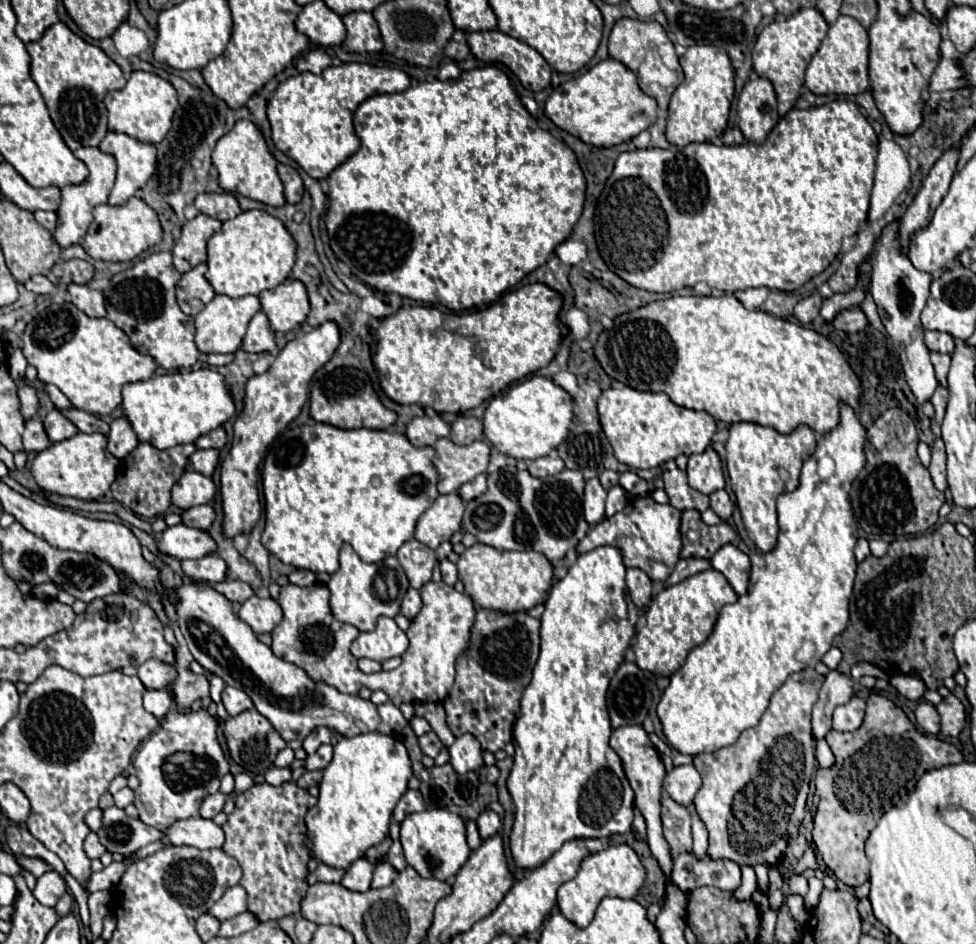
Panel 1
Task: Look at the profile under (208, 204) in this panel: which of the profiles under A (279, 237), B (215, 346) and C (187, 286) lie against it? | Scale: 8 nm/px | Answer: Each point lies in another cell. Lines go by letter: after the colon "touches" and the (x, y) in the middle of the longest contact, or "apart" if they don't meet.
A: touches (233, 217)
B: apart
C: apart

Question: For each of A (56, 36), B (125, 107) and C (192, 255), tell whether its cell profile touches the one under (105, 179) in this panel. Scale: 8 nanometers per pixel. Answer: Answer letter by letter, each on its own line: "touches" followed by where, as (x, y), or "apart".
A: touches (85, 147)
B: apart
C: apart

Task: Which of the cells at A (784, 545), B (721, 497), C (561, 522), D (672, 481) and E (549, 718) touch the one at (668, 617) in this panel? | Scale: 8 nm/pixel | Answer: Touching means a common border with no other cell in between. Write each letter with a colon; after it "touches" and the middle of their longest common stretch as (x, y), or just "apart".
A: touches (706, 638)
B: apart
C: apart
D: apart
E: touches (634, 636)

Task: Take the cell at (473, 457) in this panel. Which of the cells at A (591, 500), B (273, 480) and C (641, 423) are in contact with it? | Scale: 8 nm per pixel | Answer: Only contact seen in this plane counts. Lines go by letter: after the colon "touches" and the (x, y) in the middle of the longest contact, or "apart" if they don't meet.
A: apart
B: touches (436, 469)
C: apart

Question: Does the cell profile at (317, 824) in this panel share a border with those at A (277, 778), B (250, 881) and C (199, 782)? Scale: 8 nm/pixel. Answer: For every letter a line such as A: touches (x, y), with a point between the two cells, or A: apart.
A: apart
B: touches (306, 828)
C: apart

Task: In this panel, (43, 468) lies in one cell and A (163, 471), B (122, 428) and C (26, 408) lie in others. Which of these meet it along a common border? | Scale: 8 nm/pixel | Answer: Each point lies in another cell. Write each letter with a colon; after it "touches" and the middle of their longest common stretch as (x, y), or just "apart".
A: touches (115, 477)
B: touches (109, 451)
C: apart

